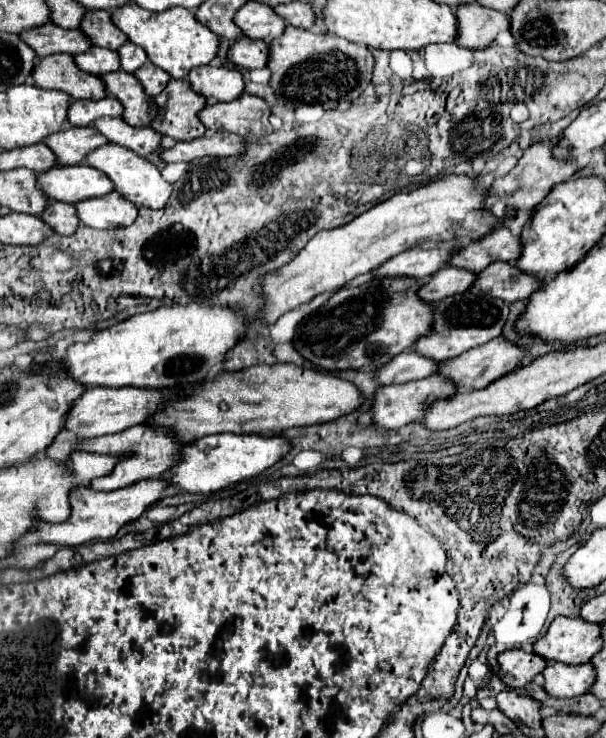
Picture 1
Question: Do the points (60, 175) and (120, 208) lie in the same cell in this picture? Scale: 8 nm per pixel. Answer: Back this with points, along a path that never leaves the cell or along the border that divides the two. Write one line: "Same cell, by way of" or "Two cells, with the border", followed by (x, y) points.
Two cells, with the border (75, 205), (77, 202), (82, 202), (83, 200), (88, 200), (89, 198), (106, 196), (107, 194), (110, 194), (114, 191)

